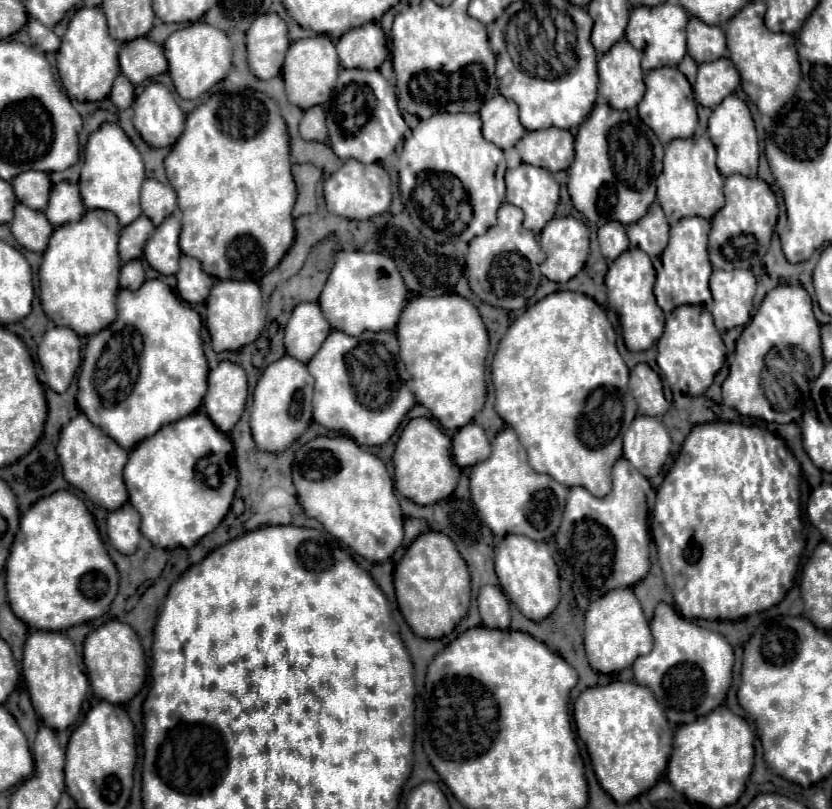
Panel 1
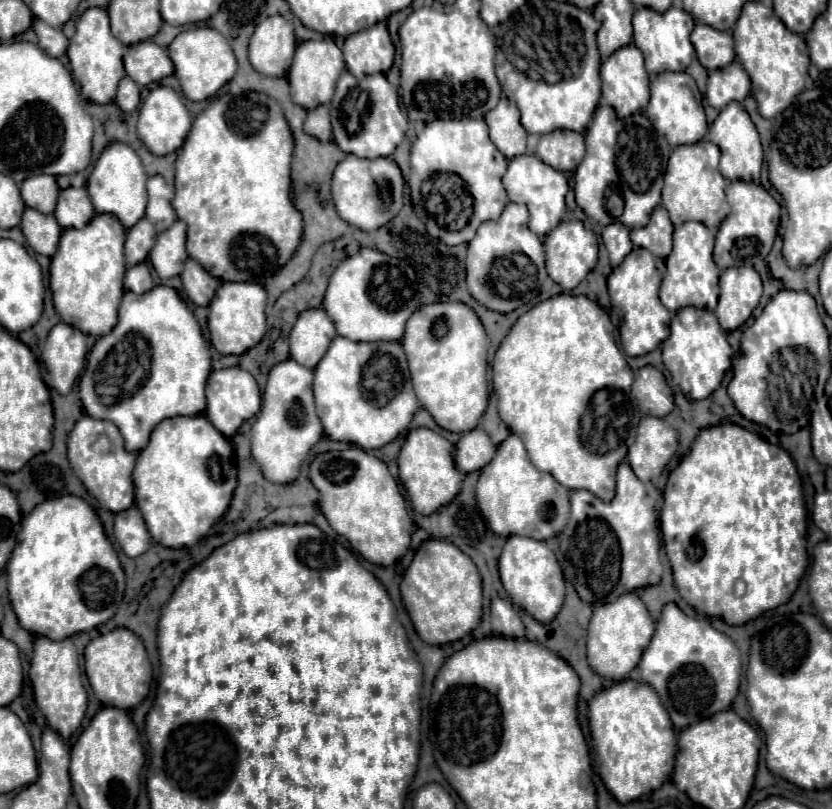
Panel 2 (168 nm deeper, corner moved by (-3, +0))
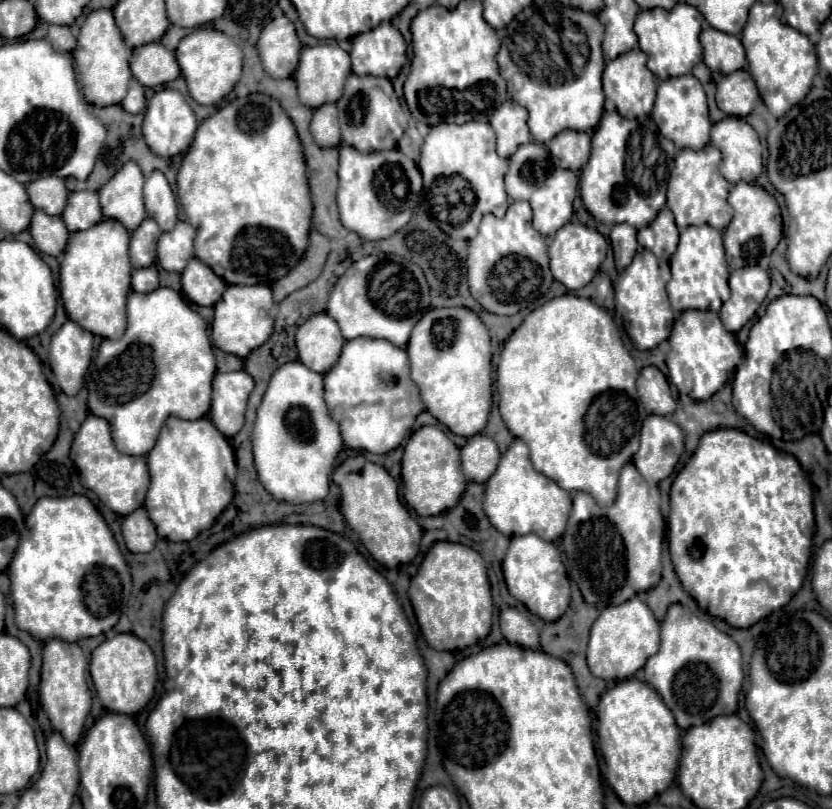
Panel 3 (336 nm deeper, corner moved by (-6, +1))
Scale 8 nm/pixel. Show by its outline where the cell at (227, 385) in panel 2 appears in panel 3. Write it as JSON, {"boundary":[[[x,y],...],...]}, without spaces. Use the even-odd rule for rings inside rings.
{"boundary":[[[247,371],[217,373],[213,379],[213,405],[209,419],[225,433],[225,437],[237,435],[245,423],[247,399],[253,391],[253,377]]]}

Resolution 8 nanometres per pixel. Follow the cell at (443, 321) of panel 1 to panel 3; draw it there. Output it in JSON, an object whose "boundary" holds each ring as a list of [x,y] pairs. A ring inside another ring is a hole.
{"boundary":[[[431,309],[413,327],[407,343],[411,379],[421,391],[427,411],[455,435],[473,437],[487,425],[491,413],[491,339],[483,321],[471,309]]]}

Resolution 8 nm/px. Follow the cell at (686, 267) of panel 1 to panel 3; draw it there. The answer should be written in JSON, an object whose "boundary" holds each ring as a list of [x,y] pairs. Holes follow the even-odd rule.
{"boundary":[[[687,227],[681,233],[679,247],[675,255],[671,257],[671,281],[667,283],[667,295],[671,301],[671,307],[675,311],[685,309],[715,309],[729,299],[729,269],[725,261],[725,249],[723,249],[723,233],[709,227]]]}

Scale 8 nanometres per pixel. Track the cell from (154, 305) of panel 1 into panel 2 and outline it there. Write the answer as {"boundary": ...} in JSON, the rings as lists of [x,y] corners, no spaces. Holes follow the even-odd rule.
{"boundary":[[[156,286],[140,296],[126,292],[120,302],[120,320],[110,332],[110,346],[114,346],[122,334],[130,334],[130,346],[144,360],[146,342],[150,342],[150,358],[154,358],[154,366],[150,366],[150,376],[138,384],[126,402],[118,402],[118,406],[106,406],[106,410],[102,410],[102,420],[110,420],[118,426],[126,440],[126,450],[140,452],[148,442],[148,434],[158,426],[158,422],[162,422],[162,418],[196,416],[204,412],[204,388],[212,370],[210,350],[202,338],[198,320],[170,286]]]}

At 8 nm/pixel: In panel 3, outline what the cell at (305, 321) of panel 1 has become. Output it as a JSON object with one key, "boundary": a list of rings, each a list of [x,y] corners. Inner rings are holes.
{"boundary":[[[327,313],[313,315],[305,321],[299,327],[295,341],[299,361],[317,373],[327,373],[337,363],[337,357],[345,345],[337,321],[333,321]]]}

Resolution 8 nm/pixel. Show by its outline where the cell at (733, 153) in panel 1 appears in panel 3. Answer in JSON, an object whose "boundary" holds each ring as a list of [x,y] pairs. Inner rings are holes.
{"boundary":[[[725,117],[713,125],[711,141],[721,151],[721,175],[729,183],[753,183],[761,175],[763,149],[749,123],[739,117]]]}

